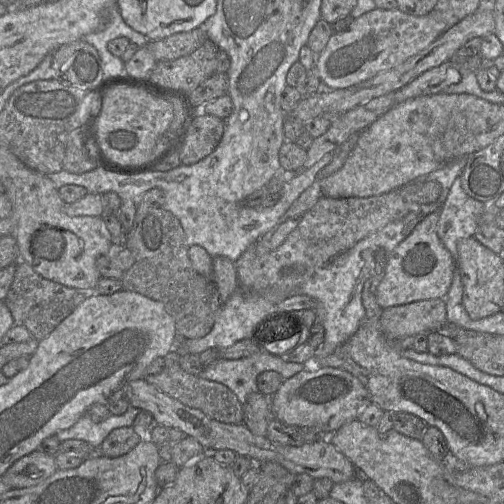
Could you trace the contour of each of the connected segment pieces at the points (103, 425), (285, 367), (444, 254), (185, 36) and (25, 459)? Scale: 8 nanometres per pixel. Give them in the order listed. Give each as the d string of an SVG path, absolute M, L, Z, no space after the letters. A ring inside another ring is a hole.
M129 406L122 415L109 415L102 422L95 423L84 415L72 427L55 434L60 442L69 439L84 440L95 448L99 448L106 437L115 429L133 426L141 409Z
M261 349L249 357L237 360L218 358L198 376L225 385L244 405L249 394L259 391L257 377L262 372L274 371L287 380L303 370L305 364L289 363Z
M439 211L427 215L391 253L376 292L377 303L382 309L415 301L445 298L447 295L455 262L438 237L438 219Z
M197 27L188 32L175 33L161 40L148 41L145 46L156 61L168 61L191 54L207 39L207 34Z
M40 450L23 456L17 460L2 476L2 479L12 489L35 486L56 471L55 455L49 455Z

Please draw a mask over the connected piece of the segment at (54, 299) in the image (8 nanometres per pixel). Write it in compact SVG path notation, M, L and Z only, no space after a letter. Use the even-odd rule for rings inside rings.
M18 261L13 282L4 299L11 312L14 326L25 327L38 341L47 337L88 296L89 291L77 290L47 280L36 273L27 263Z

